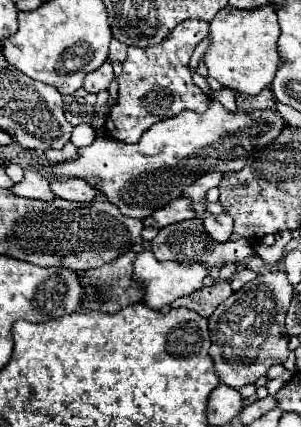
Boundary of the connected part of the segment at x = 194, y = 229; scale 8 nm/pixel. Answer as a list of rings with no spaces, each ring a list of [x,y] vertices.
[[[192,218],[192,220],[182,220],[182,222],[176,222],[176,224],[170,224],[170,226],[162,228],[158,232],[158,236],[152,240],[152,252],[158,260],[172,260],[172,262],[180,262],[180,264],[202,262],[202,264],[206,264],[210,276],[216,280],[220,270],[226,264],[236,264],[236,262],[242,262],[242,260],[252,256],[254,240],[252,238],[238,238],[238,240],[228,240],[226,244],[216,242],[204,230],[202,220]]]

